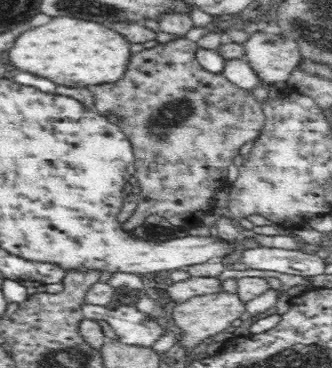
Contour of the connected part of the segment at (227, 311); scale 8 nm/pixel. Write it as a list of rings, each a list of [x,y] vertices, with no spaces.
[[[214,292],[212,294],[204,294],[188,299],[186,302],[179,303],[172,310],[173,321],[176,322],[177,328],[182,332],[180,338],[180,346],[184,346],[184,350],[194,348],[196,344],[200,344],[202,340],[216,339],[224,335],[224,330],[238,318],[245,318],[245,303],[240,300],[237,292]]]

